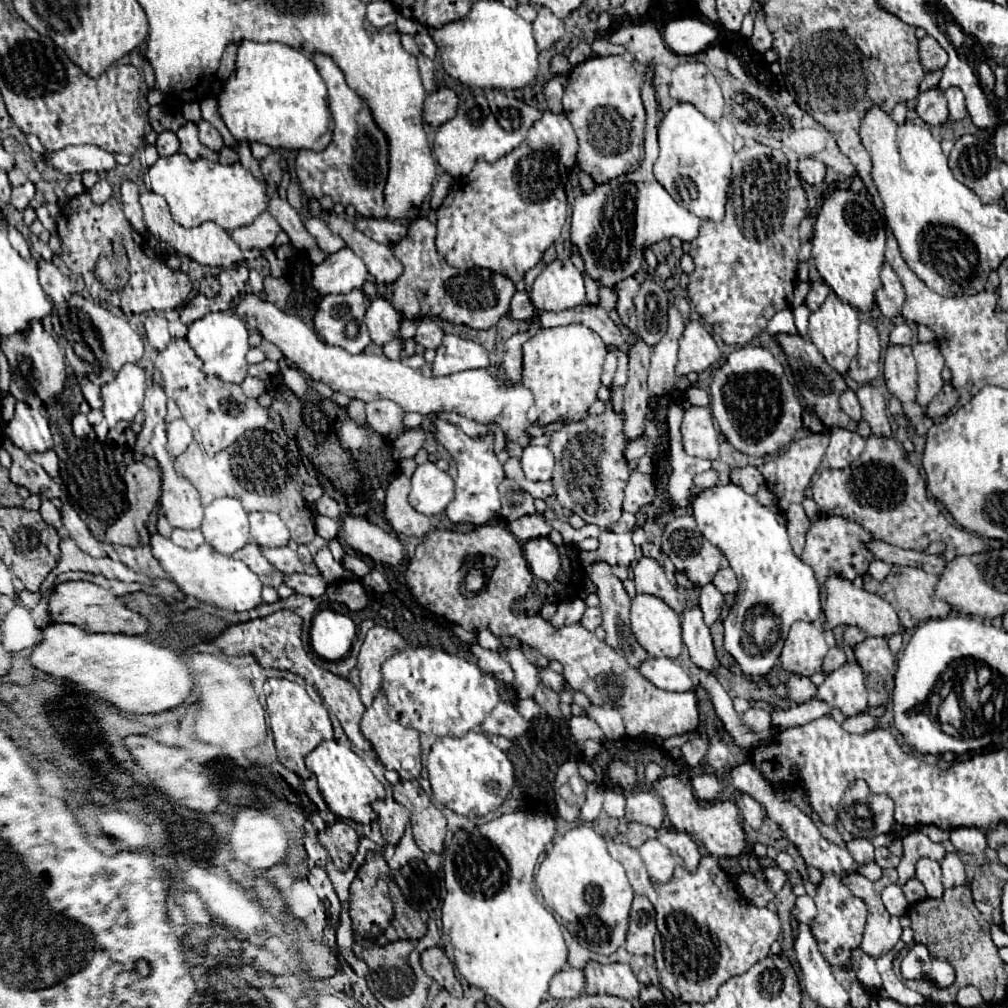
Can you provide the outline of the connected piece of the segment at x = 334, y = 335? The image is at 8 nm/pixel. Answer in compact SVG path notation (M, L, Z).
M351 291L347 295L325 295L315 313L315 331L329 345L339 345L349 353L363 353L371 343L365 325L365 295L363 291Z

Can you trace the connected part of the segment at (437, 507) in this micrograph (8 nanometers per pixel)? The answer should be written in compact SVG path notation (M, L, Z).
M427 461L413 473L413 489L409 493L409 503L415 511L431 517L445 511L449 501L455 497L453 479Z

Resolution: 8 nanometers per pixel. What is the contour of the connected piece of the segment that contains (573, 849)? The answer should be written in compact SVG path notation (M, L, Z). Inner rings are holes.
M602 805L602 811L595 820L583 821L579 815L571 825L573 829L553 843L536 873L537 877L534 876L533 883L539 887L536 887L535 897L545 899L545 905L561 917L562 933L565 929L581 947L593 953L611 955L623 947L627 939L633 889L621 861L607 853L603 837L613 837L615 843L629 845L624 837L627 820L625 817L611 817Z

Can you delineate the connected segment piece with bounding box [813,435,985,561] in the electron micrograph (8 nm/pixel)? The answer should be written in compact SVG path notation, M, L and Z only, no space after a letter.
M869 435L865 451L849 467L839 471L827 469L819 475L813 483L813 499L823 513L849 517L861 523L863 529L875 535L875 539L895 547L925 551L931 541L943 541L947 545L943 553L947 561L957 555L975 555L985 551L983 541L975 533L951 525L939 511L937 503L929 499L925 481L909 463L895 437Z

